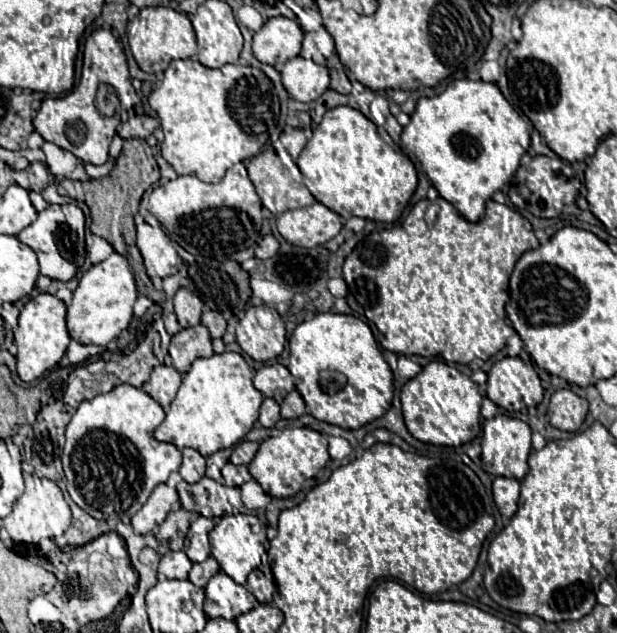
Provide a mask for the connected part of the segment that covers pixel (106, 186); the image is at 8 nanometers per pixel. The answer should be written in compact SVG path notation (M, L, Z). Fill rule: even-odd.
M142 139L124 140L123 148L108 176L102 179L86 181L64 179L57 185L62 196L68 196L77 202L84 202L91 209L91 231L112 245L119 254L129 257L125 247L135 247L139 257L141 253L136 245L136 227L134 216L138 213L139 204L144 192L160 179L160 170L154 156L145 153L145 141ZM85 187L85 189L83 189ZM89 197L89 201L85 201ZM127 239L127 245L125 245Z

